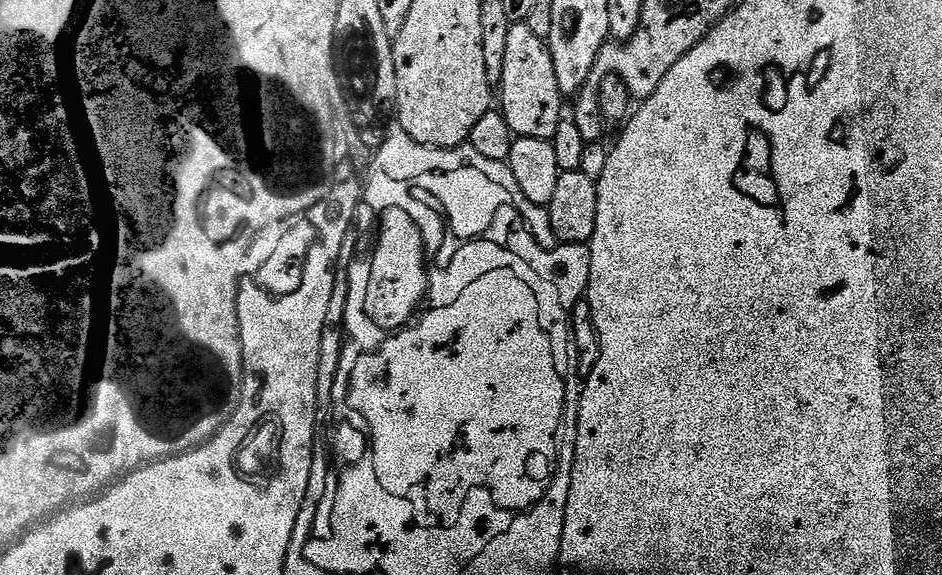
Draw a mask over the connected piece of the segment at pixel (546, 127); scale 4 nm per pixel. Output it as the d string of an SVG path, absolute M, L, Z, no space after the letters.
M527 22L513 23L508 35L506 62L502 62L502 78L498 85L498 104L516 138L525 136L551 141L565 115L566 100L560 94L558 74L554 74L554 58L546 41L531 32Z

